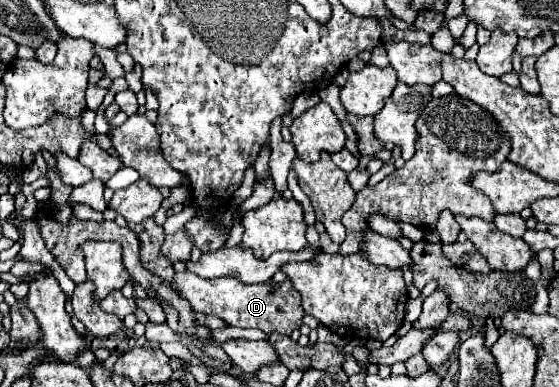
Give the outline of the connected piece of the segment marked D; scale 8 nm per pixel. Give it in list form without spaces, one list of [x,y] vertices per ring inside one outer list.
[[[180,272],[174,276],[176,288],[182,292],[186,300],[190,300],[192,308],[202,314],[214,314],[226,320],[228,326],[238,328],[258,328],[266,334],[282,332],[292,334],[302,324],[304,312],[298,300],[298,292],[292,288],[290,280],[284,282],[266,282],[266,284],[242,284],[234,278],[214,278],[206,280],[196,276],[194,272]]]

